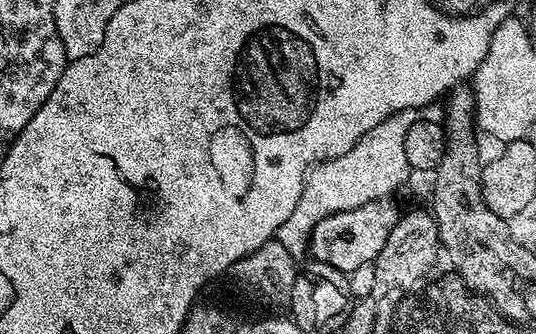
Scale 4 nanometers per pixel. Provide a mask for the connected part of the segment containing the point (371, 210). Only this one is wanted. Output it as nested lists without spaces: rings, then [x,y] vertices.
[[[392,198],[376,199],[367,205],[359,205],[354,211],[340,211],[331,217],[323,217],[319,225],[315,225],[311,240],[311,255],[314,260],[329,263],[335,269],[346,273],[359,269],[359,265],[374,262],[377,255],[387,245],[387,237],[391,229],[395,229],[399,218],[399,210]]]

